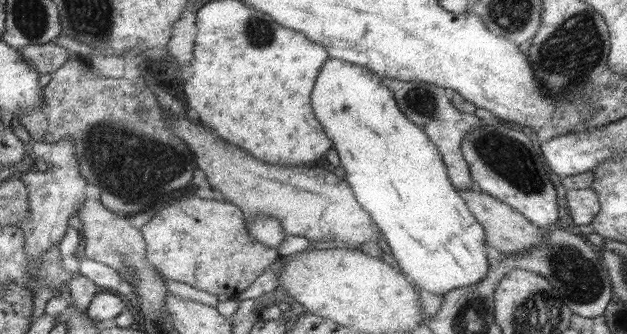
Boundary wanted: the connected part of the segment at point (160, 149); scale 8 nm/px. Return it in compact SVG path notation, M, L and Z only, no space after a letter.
M71 52L69 54L69 59L65 62L63 67L60 67L54 74L51 75L52 80L47 87L44 87L44 96L42 97L42 106L40 110L33 110L28 114L22 115L18 118L18 123L26 128L28 133L31 135L32 141L43 141L51 143L59 143L66 139L66 137L72 137L74 139L75 155L77 160L79 160L79 168L81 168L81 173L83 177L87 180L89 185L95 185L99 187L100 200L103 202L105 207L110 208L111 211L117 213L137 213L137 218L140 214L153 207L155 203L161 204L163 202L163 193L173 193L173 191L179 191L181 187L185 187L191 179L191 173L195 169L195 163L192 157L192 153L189 153L187 146L179 141L176 135L173 135L167 128L167 119L164 115L161 115L161 111L157 111L157 103L155 103L155 97L151 93L151 88L148 87L145 82L145 78L142 75L132 78L130 80L115 79L110 77L102 76L101 74L96 74L94 69L89 65L87 59L84 59L77 52Z

